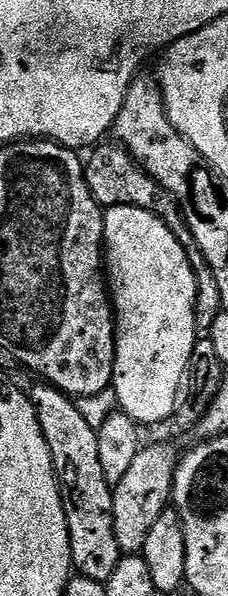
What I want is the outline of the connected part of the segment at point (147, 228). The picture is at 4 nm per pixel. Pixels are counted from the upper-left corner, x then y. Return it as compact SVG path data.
M111 206L102 223L104 273L114 307L114 380L112 394L118 397L121 413L143 427L174 418L176 394L180 380L192 360L192 348L200 335L196 328L196 292L198 281L192 264L180 248L180 240L172 236L168 224L152 212L135 206Z

